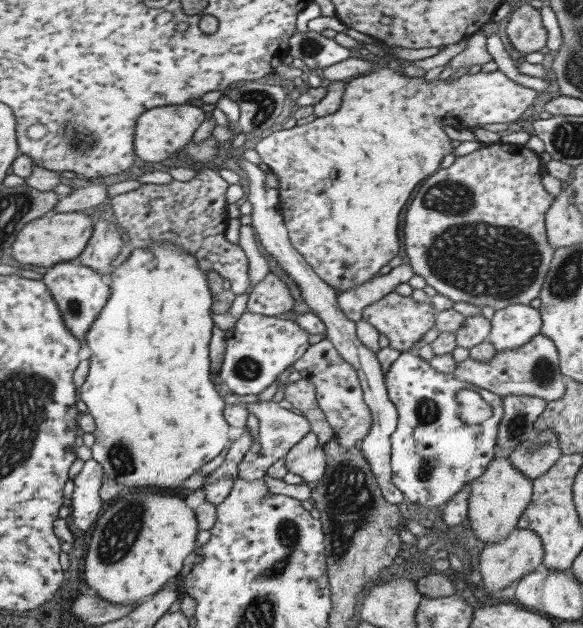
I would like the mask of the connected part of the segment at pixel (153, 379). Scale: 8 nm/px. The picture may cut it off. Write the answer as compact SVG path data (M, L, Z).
M162 241L162 243L152 243L148 247L134 247L130 255L119 266L113 267L107 279L109 286L108 300L92 325L88 328L88 333L84 335L84 344L90 350L88 357L89 365L87 376L80 386L80 401L86 405L89 416L93 419L95 428L92 432L94 443L90 447L92 459L104 470L104 476L120 480L124 486L158 486L158 488L170 488L178 491L183 488L185 478L192 473L197 473L200 466L207 464L215 458L221 450L229 446L228 429L229 425L224 421L223 409L225 404L250 404L259 399L258 395L232 395L227 394L222 400L218 392L214 390L214 385L210 381L208 374L208 340L210 340L210 330L212 330L212 320L210 319L210 306L212 295L208 289L206 272L202 271L194 259L192 253L184 251L180 245Z

